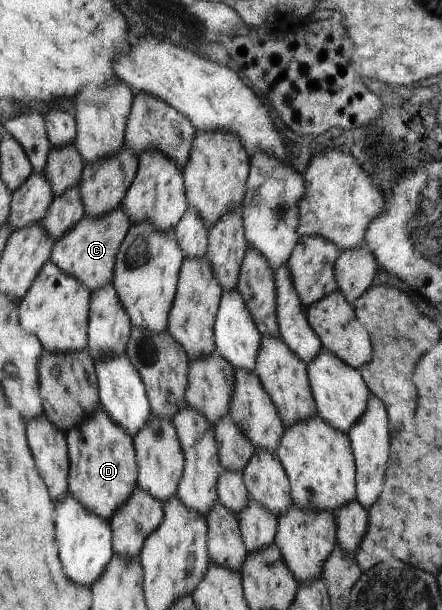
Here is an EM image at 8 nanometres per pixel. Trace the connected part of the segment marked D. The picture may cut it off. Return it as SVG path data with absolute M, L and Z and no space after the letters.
M102 403L90 420L65 428L70 454L70 491L91 512L109 519L134 493L138 483L138 457L134 438L106 413Z

